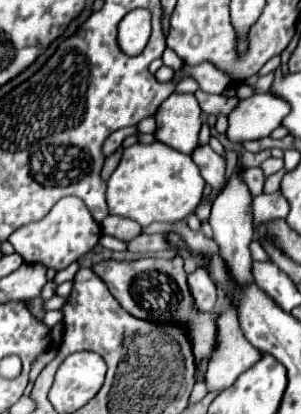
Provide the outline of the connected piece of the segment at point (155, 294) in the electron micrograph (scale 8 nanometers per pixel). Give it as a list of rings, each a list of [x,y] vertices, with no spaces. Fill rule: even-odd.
[[[141,257],[137,261],[113,261],[105,259],[91,267],[109,287],[109,291],[115,295],[115,299],[121,303],[123,309],[127,309],[131,315],[149,319],[149,321],[181,321],[189,325],[189,335],[193,337],[193,353],[195,361],[201,357],[209,359],[209,347],[213,345],[213,323],[217,321],[217,315],[211,313],[197,313],[193,309],[193,301],[187,287],[187,273],[183,271],[183,261],[173,259],[161,259],[161,257]]]

